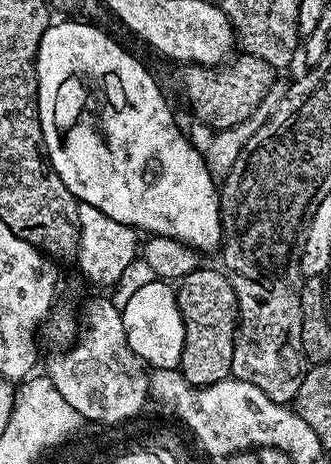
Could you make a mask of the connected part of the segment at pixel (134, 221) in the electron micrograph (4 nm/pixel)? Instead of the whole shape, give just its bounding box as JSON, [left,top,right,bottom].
[36,19,222,251]

